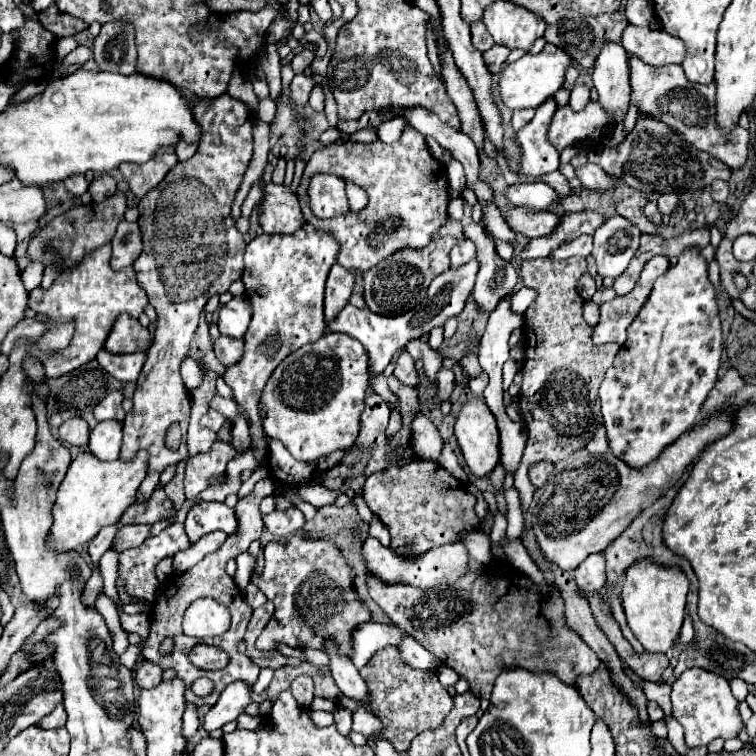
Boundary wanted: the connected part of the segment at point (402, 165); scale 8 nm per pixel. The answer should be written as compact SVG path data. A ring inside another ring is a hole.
M407 126L403 136L393 142L373 142L373 144L359 144L359 142L337 142L313 152L311 160L305 166L300 185L296 194L300 202L305 220L319 230L325 230L337 240L337 234L351 230L351 236L343 234L345 240L339 242L341 250L337 254L337 264L347 270L365 272L377 266L383 258L391 256L403 248L425 248L435 232L439 232L449 216L449 184L445 176L445 166L437 158L431 156L425 136L415 128ZM315 174L335 174L343 180L349 180L363 188L369 196L369 202L359 212L335 216L331 220L321 220L316 217L309 204L307 190L309 182Z

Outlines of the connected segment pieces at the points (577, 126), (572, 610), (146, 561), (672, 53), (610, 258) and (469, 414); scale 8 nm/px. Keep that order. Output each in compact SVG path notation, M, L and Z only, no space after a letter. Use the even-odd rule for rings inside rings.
M591 100L581 112L573 112L569 106L559 106L549 124L547 138L557 152L577 142L599 144L611 124L613 116L603 110L599 100Z
M551 564L551 572L553 572L553 582L559 586L561 598L565 600L565 618L567 618L567 626L569 626L571 630L575 630L575 632L591 646L591 650L611 668L611 678L615 680L615 684L635 702L635 706L639 706L641 718L647 718L647 708L645 708L645 706L647 706L647 698L645 698L645 692L643 692L641 688L637 688L637 686L631 682L631 678L623 672L623 662L621 662L621 658L617 656L613 644L607 640L607 636L599 630L599 626L597 626L597 622L595 622L595 618L593 618L593 614L591 614L591 608L589 608L589 602L587 602L585 594L579 590L579 586L575 586L575 572L573 572L573 570L565 572L565 570L561 570L561 568L555 566L555 564Z
M175 522L173 526L165 528L159 536L147 538L141 546L137 548L129 548L125 552L119 554L119 578L123 578L126 582L126 590L130 590L131 596L139 596L139 598L153 598L159 590L159 580L153 578L155 574L155 566L159 560L167 558L167 556L175 556L175 552L179 550L187 550L189 548L189 538L183 530L181 522ZM131 583L131 584L129 584Z
M629 24L621 44L629 54L637 54L651 66L681 64L685 58L685 44L665 30L649 30Z
M621 216L605 218L593 234L593 258L601 278L617 278L627 270L631 256L639 248L639 228Z
M471 398L459 412L457 424L455 424L455 436L459 442L459 448L463 452L465 464L469 466L469 470L483 478L489 476L497 464L501 464L501 448L499 448L499 428L497 428L497 420L493 416L493 412L487 408L487 404L479 398Z

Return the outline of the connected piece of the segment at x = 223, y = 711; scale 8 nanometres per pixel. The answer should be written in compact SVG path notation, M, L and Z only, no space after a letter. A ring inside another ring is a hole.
M243 680L231 682L221 692L219 702L203 718L203 728L207 732L211 732L211 730L221 728L223 724L227 724L231 720L237 720L237 716L243 714L245 708L253 702L251 700L251 694L253 694L253 688L247 682L243 682Z

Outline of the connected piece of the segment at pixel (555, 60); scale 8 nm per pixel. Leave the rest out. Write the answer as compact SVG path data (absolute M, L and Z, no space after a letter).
M545 44L543 50L539 54L525 54L523 58L519 58L517 62L511 62L509 66L505 66L503 74L501 74L501 82L499 82L499 90L503 96L503 102L511 108L535 108L541 102L545 102L545 98L553 96L565 82L565 72L567 68L573 64L571 56L567 52L563 52L561 48L553 46L553 44Z

